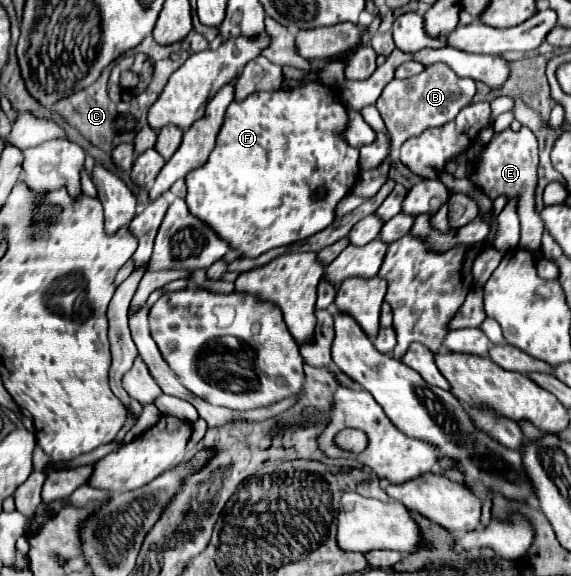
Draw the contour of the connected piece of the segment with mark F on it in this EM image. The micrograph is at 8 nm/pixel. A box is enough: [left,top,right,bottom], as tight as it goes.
[185,81,359,259]

